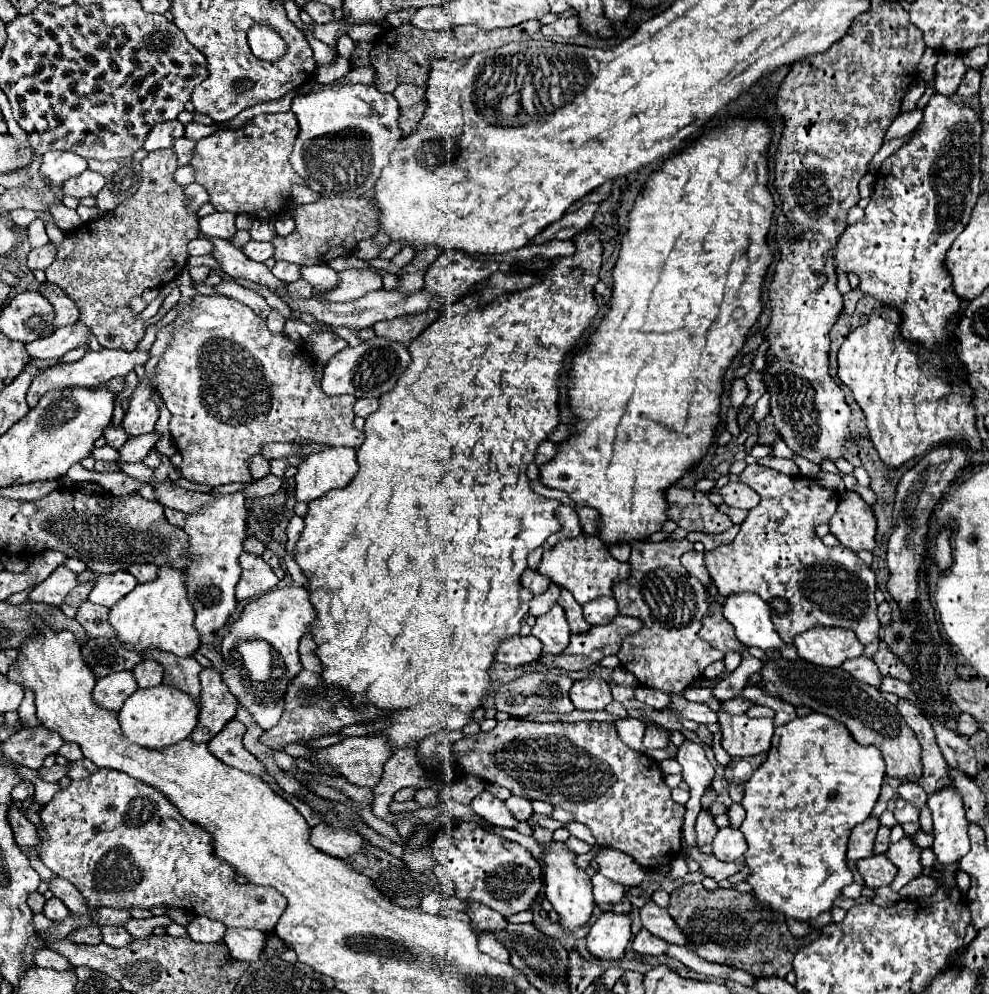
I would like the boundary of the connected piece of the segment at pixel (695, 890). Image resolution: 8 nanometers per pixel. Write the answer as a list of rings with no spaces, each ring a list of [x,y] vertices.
[[[685,883],[671,893],[669,915],[679,923],[689,937],[689,947],[699,957],[723,965],[743,969],[755,977],[759,975],[779,975],[785,977],[791,971],[793,955],[799,947],[811,943],[819,937],[815,929],[807,937],[795,937],[789,933],[783,913],[767,913],[749,893],[739,893],[735,889],[715,889],[707,891],[701,883]]]

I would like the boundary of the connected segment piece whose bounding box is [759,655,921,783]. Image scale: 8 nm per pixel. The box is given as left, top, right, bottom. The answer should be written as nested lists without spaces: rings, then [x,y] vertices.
[[[775,655],[773,661],[765,659],[763,669],[759,671],[759,685],[769,689],[769,695],[775,695],[795,707],[805,705],[815,713],[823,713],[845,725],[851,737],[861,745],[875,745],[887,765],[887,775],[907,781],[917,781],[921,777],[921,747],[915,739],[915,733],[907,727],[905,719],[897,713],[897,707],[887,703],[881,697],[881,691],[851,677],[841,667],[825,669],[803,659],[783,659]]]

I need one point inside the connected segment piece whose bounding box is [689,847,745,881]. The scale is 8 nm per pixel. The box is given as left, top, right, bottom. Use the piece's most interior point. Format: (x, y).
(711, 867)

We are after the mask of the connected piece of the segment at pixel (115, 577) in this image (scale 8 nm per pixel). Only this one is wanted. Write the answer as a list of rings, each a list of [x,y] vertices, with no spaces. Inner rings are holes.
[[[127,571],[99,575],[95,579],[93,591],[89,593],[89,601],[103,607],[113,607],[119,599],[123,599],[129,591],[133,591],[135,585],[137,579]]]

